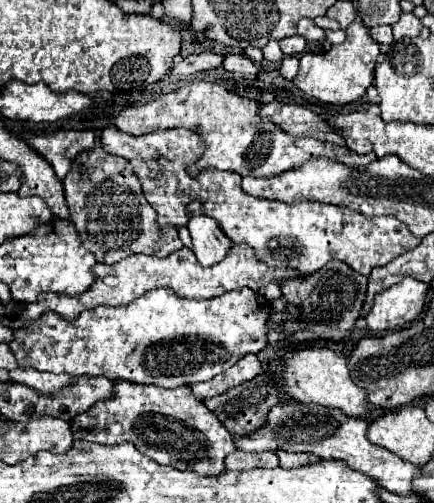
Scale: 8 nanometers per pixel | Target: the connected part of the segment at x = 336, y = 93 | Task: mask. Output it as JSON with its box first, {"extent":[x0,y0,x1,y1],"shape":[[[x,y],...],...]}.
{"extent":[294,22,380,106],"shape":[[[352,22],[346,30],[346,40],[338,46],[332,46],[328,52],[312,54],[304,52],[300,56],[300,68],[294,78],[294,84],[314,96],[320,102],[328,102],[334,106],[350,104],[354,100],[360,100],[366,94],[366,88],[374,82],[374,68],[376,68],[376,56],[380,54],[380,46],[376,40],[372,40],[370,30],[360,22]]]}

